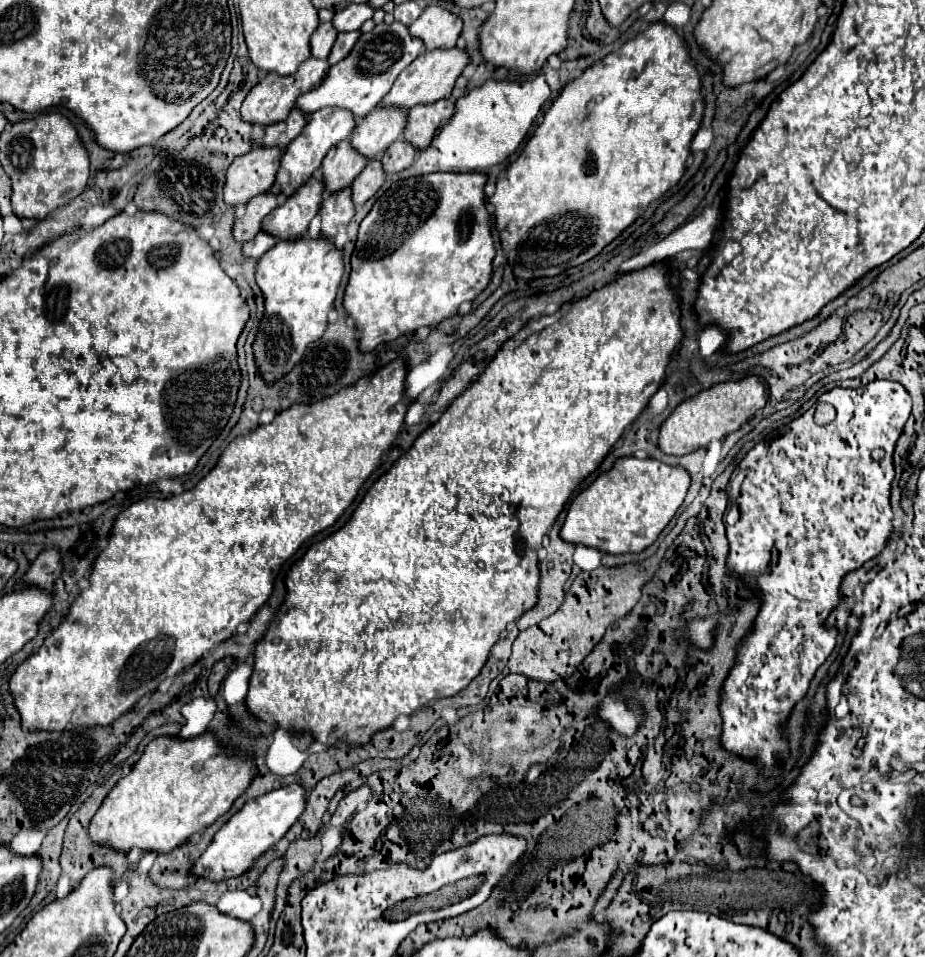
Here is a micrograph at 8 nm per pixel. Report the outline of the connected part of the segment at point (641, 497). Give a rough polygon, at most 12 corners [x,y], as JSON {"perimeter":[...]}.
{"perimeter":[[624,456],[582,490],[560,538],[642,552],[690,488],[680,466]]}

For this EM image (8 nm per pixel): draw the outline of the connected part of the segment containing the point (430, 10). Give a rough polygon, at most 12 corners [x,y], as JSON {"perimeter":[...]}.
{"perimeter":[[438,4],[410,24],[428,50],[456,46],[460,16]]}

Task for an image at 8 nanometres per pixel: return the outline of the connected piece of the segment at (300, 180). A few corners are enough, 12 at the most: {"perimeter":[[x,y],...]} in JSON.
{"perimeter":[[314,112],[284,156],[276,184],[298,190],[326,152],[350,138],[354,114]]}

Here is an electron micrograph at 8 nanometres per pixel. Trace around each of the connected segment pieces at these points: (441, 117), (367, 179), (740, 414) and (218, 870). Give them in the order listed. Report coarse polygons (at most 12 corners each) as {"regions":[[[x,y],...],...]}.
{"regions":[[[442,98],[408,110],[406,140],[424,150],[454,114],[454,100]],[[370,160],[350,186],[354,204],[364,204],[380,190],[386,172]],[[762,376],[680,402],[658,446],[684,456],[740,430],[768,402]],[[292,782],[248,800],[192,872],[240,876],[300,818]]]}

